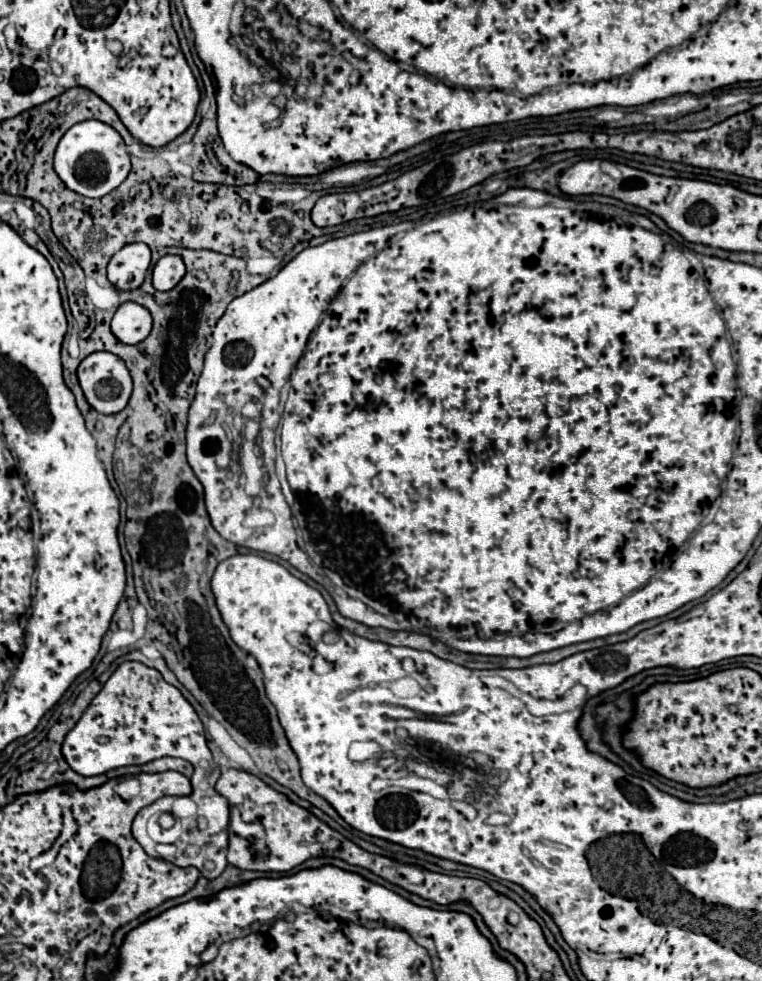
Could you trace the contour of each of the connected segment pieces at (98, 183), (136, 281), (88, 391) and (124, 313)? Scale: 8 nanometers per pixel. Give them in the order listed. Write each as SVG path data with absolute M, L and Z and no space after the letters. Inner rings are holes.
M86 120L74 124L58 142L54 170L70 190L82 196L102 198L126 180L130 172L130 156L122 136L112 126L100 120Z
M126 244L108 264L108 280L118 290L136 290L144 282L150 266L150 248L146 244Z
M94 352L78 366L78 382L88 404L100 414L120 412L132 392L132 378L122 358L110 352Z
M136 302L122 304L112 318L112 334L124 344L140 344L150 334L150 328L150 312Z

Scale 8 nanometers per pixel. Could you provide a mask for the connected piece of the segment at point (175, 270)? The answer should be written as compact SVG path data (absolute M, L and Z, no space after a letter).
M168 254L164 258L158 260L158 264L154 266L154 288L156 290L172 290L184 276L184 262L180 256Z

